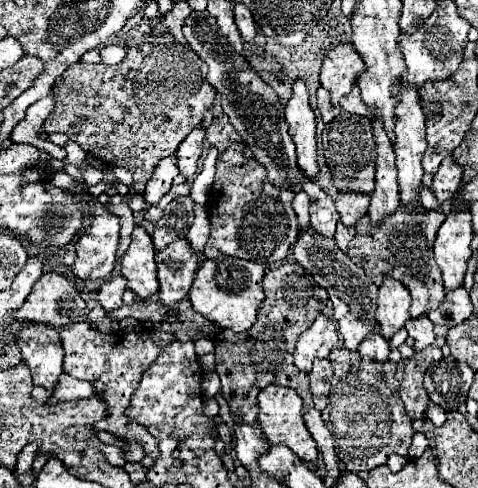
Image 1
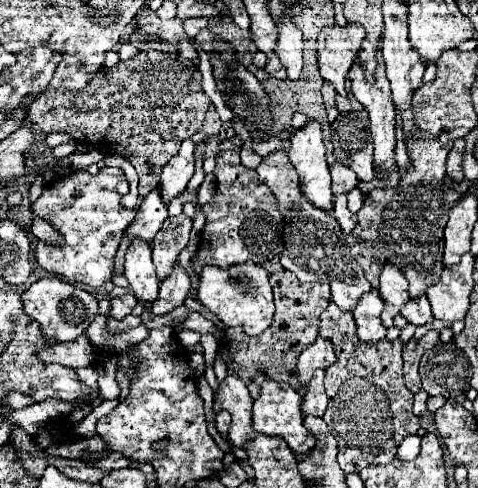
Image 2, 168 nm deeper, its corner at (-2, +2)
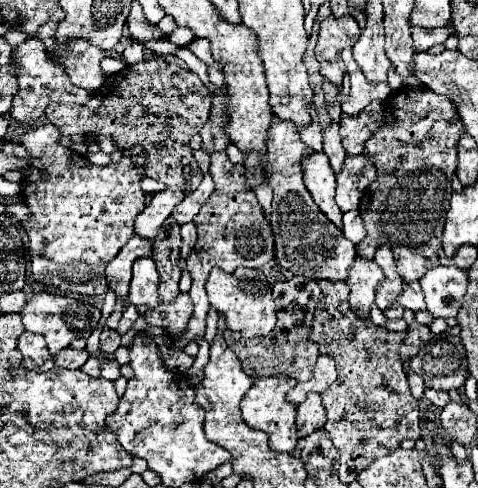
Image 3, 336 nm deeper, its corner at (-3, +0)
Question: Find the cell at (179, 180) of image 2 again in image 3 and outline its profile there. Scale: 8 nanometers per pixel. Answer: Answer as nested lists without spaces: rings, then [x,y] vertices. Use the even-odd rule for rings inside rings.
[[[180,186],[156,192],[152,196],[150,204],[144,208],[144,212],[140,212],[140,216],[136,218],[136,226],[134,226],[136,234],[140,234],[144,238],[154,238],[158,228],[162,226],[162,222],[184,200],[184,196],[186,196],[186,192]]]

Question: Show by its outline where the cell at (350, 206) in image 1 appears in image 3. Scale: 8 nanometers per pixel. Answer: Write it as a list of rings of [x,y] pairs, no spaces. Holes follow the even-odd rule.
[[[330,124],[324,130],[324,152],[330,158],[334,174],[340,174],[344,158],[346,158],[346,152],[344,152],[344,146],[342,146],[342,138],[338,134],[338,124]]]

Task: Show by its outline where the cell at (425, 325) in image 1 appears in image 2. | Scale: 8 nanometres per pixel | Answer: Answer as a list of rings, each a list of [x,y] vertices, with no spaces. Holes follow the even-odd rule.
[[[421,294],[421,296],[415,298],[415,300],[409,300],[407,306],[403,306],[401,314],[407,318],[407,322],[411,322],[411,324],[415,324],[415,326],[433,322],[431,306],[429,306],[429,300],[427,300],[425,294]]]

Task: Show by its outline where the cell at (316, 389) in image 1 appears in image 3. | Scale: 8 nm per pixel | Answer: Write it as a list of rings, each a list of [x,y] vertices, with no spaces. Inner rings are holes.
[[[310,392],[308,398],[298,406],[296,426],[300,432],[300,438],[312,434],[314,430],[322,428],[326,422],[326,410],[322,406],[322,398],[316,392]]]

